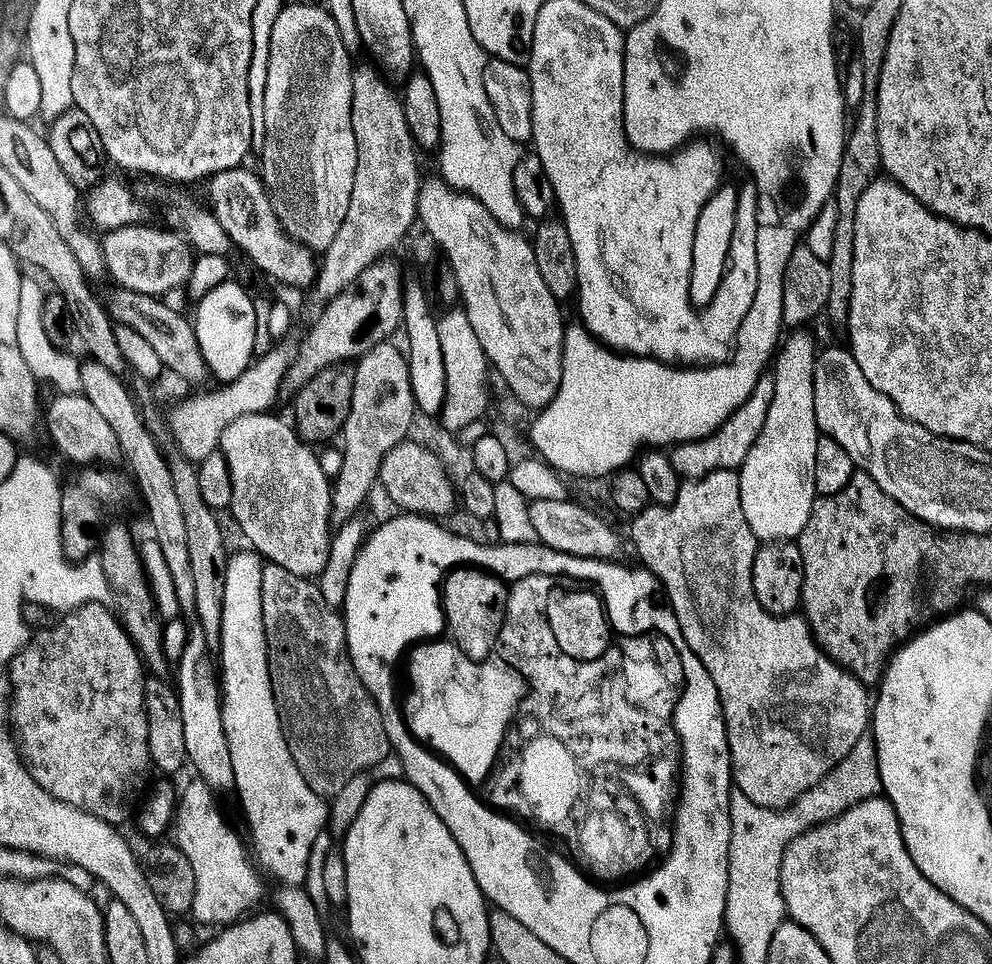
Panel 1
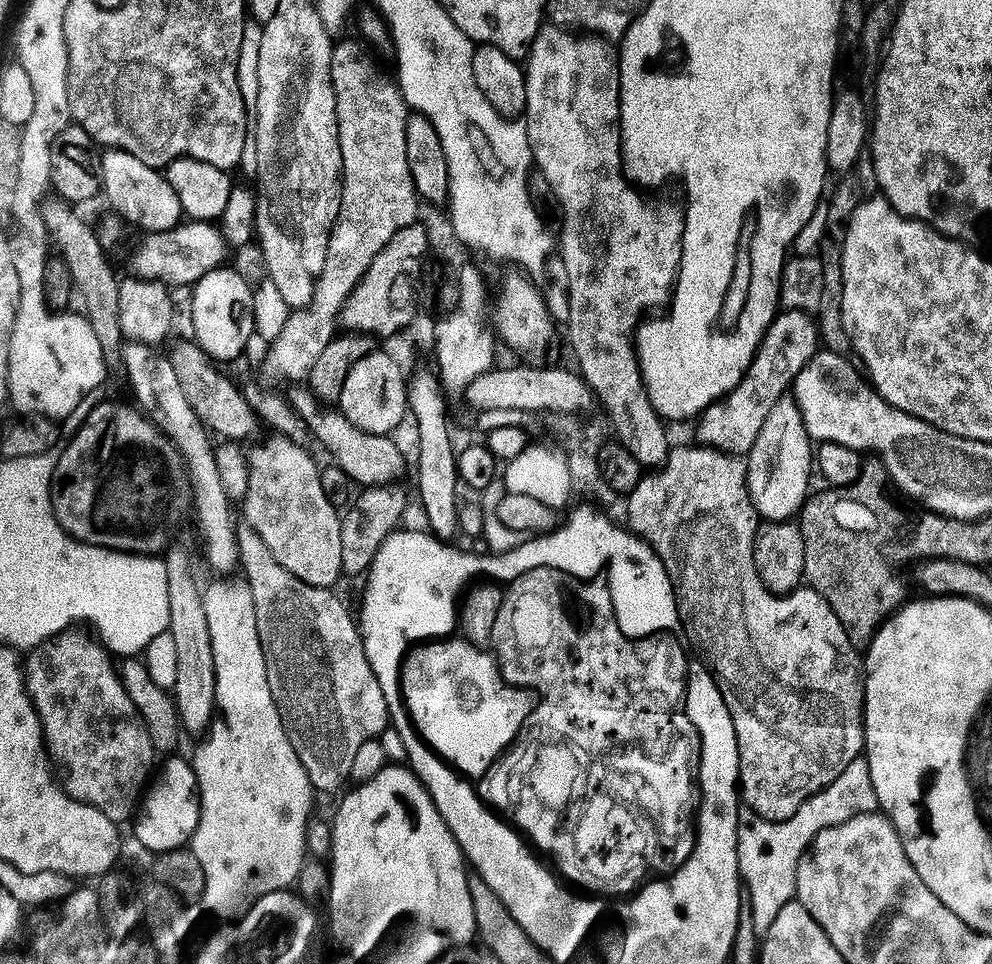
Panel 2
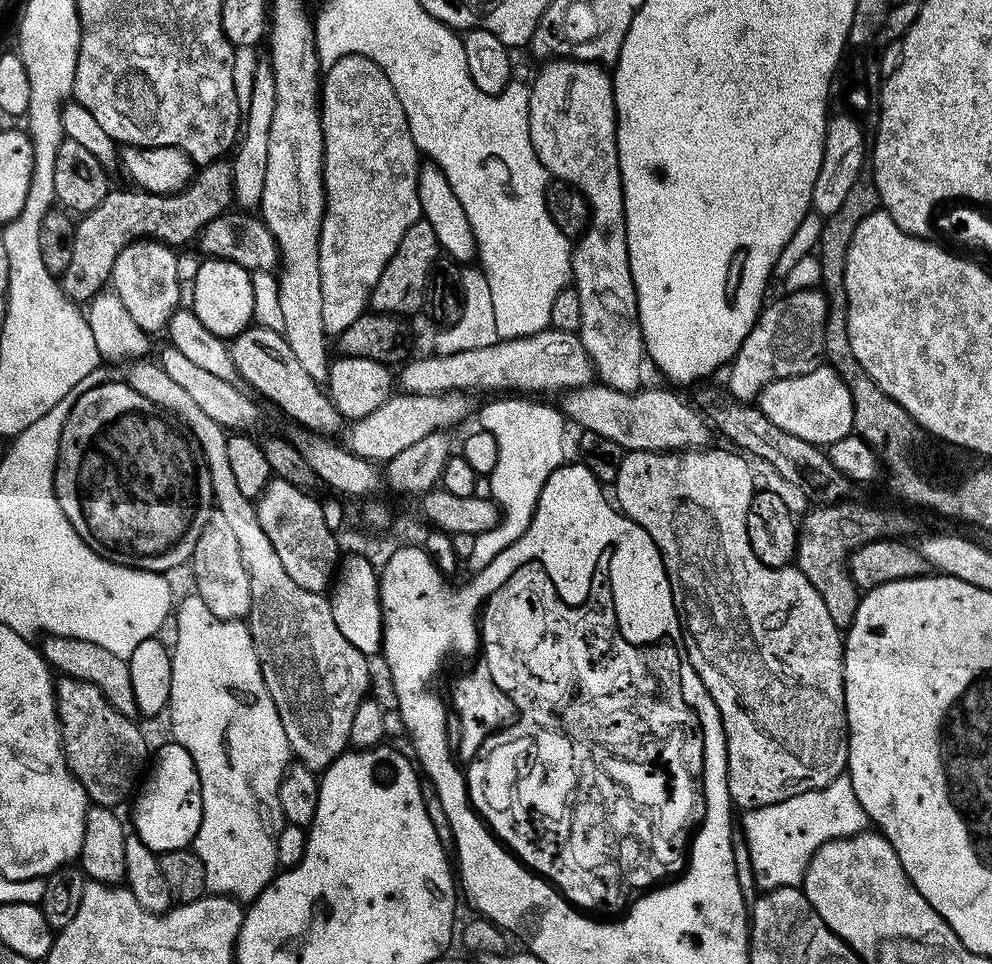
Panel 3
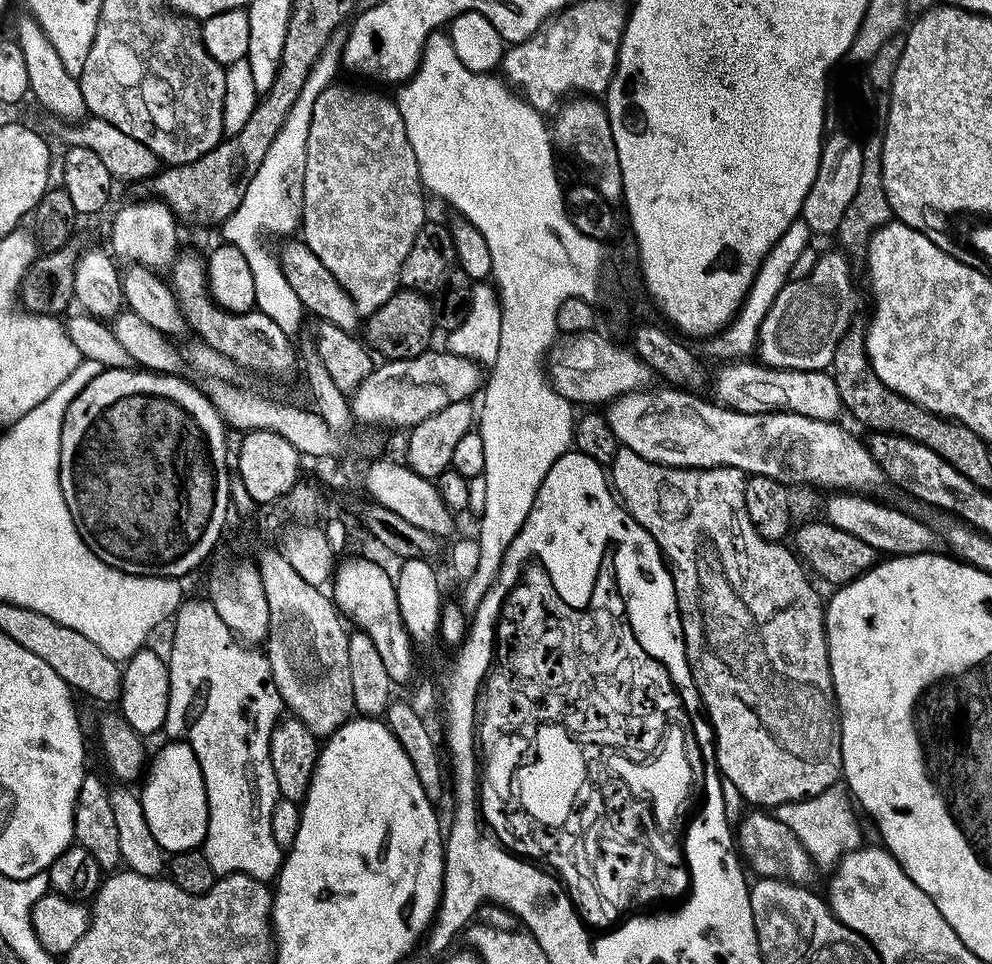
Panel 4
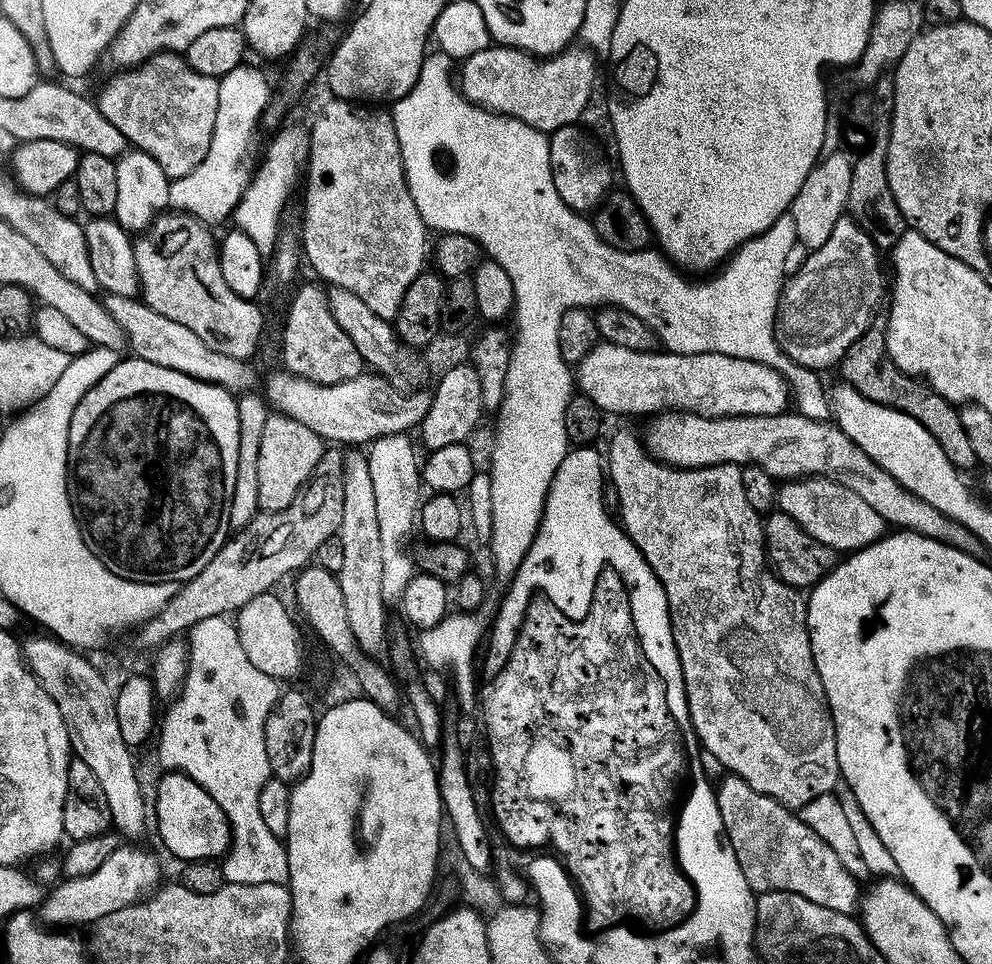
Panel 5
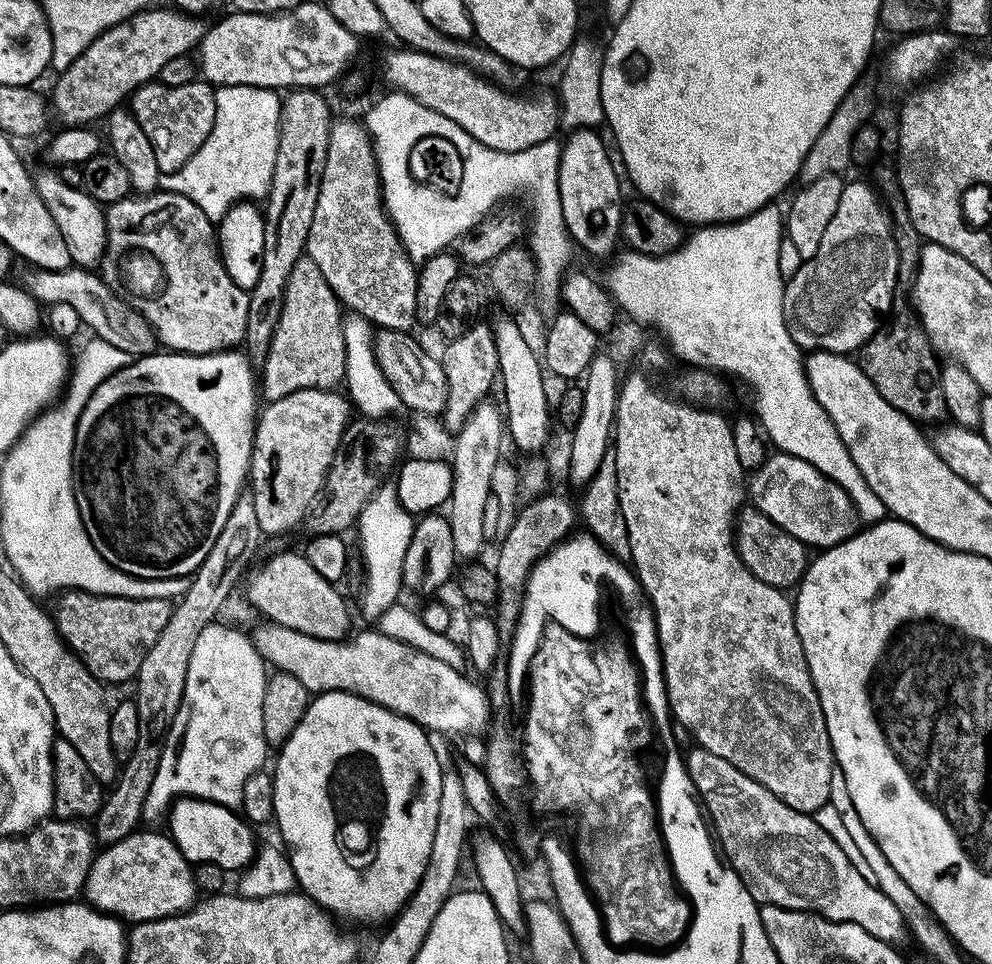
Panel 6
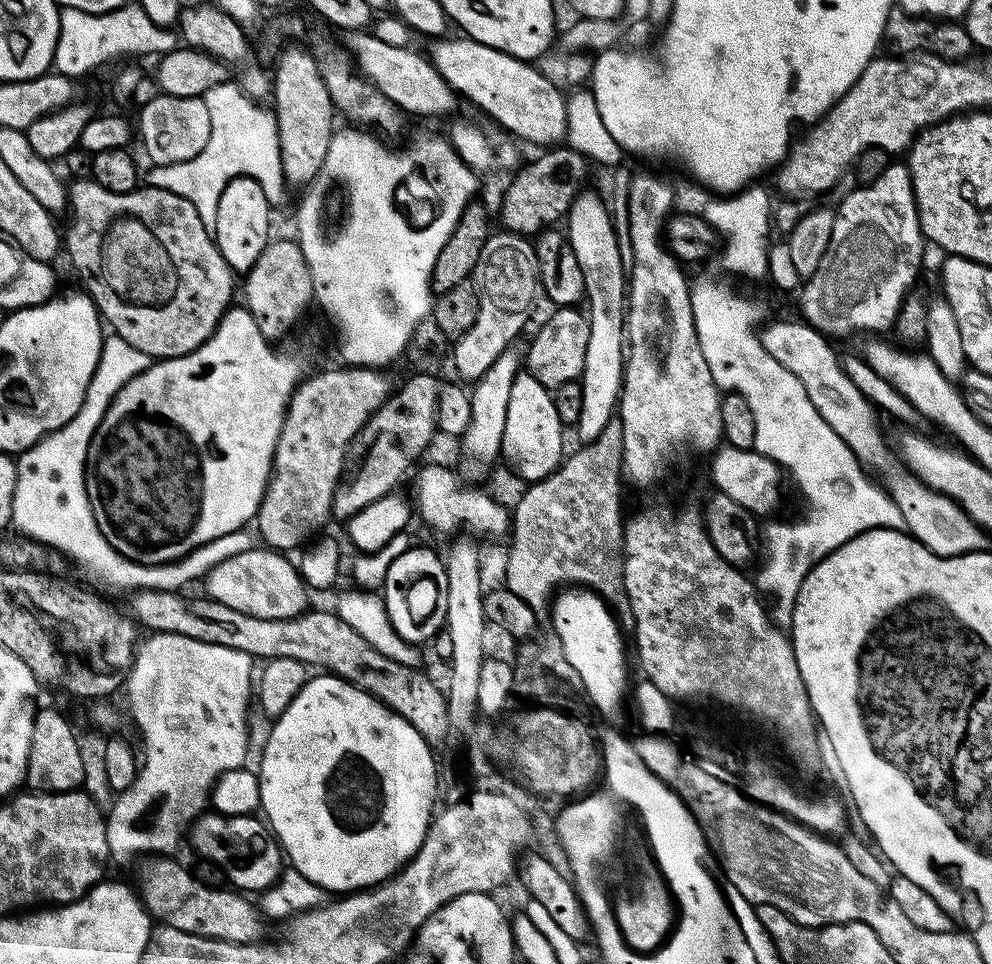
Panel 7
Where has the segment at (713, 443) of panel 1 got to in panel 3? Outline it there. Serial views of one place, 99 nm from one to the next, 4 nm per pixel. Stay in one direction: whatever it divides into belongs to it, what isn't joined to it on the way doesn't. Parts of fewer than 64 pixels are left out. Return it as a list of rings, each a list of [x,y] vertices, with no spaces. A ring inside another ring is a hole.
[[[815,287],[792,290],[787,294],[789,296],[774,301],[772,305],[769,303],[761,311],[750,334],[746,334],[742,346],[736,351],[732,373],[726,383],[731,395],[737,398],[757,397],[764,387],[775,380],[806,375],[822,364],[829,297]]]

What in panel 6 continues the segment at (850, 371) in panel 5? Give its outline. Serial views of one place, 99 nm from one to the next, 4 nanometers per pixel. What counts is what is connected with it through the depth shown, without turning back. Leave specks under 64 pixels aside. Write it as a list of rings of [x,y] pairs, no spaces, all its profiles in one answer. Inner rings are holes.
[[[898,308],[892,322],[871,336],[856,354],[856,361],[886,402],[918,424],[934,424],[947,415],[938,375],[940,362],[919,319],[905,308]]]

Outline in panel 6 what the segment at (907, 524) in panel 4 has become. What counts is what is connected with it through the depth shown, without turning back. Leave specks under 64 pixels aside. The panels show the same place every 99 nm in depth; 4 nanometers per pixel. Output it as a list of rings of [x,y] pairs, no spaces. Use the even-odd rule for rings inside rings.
[[[777,451],[769,455],[747,477],[746,496],[751,507],[766,514],[774,526],[782,526],[786,534],[794,534],[794,538],[816,550],[832,548],[848,540],[858,528],[856,507],[852,505],[846,490],[842,490],[842,486],[819,472],[810,462],[789,452]]]

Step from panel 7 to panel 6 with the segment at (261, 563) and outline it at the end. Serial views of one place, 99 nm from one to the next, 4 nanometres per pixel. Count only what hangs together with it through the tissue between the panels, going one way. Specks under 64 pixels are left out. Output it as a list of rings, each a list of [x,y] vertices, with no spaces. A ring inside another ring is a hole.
[[[284,552],[278,554],[252,574],[250,572],[247,580],[248,600],[264,615],[262,617],[267,621],[318,639],[326,639],[326,641],[343,641],[349,635],[350,612],[343,596],[336,590],[338,588],[332,582],[318,574],[318,571],[311,566],[303,553]]]

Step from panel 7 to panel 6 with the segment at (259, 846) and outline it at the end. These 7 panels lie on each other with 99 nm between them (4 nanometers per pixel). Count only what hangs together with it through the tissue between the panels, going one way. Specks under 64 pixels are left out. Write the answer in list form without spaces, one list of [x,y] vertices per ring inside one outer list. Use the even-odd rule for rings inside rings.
[[[181,796],[167,813],[167,831],[189,864],[216,864],[226,874],[236,874],[252,863],[258,843],[252,837],[253,825],[233,809],[215,804],[213,800],[199,800],[197,796]]]

